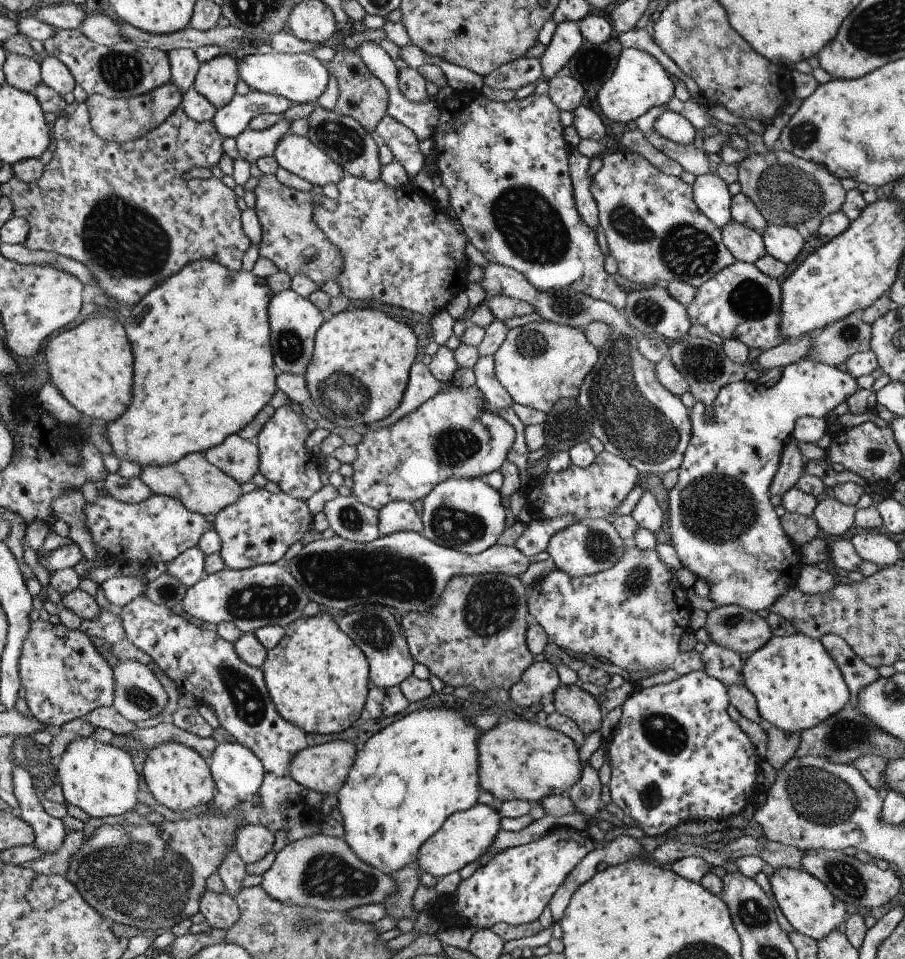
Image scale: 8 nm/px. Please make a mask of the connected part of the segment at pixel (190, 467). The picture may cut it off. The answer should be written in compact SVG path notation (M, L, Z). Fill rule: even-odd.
M192 453L166 467L145 465L141 468L143 470L140 478L150 487L152 494L176 497L189 510L200 512L201 515L217 515L243 495L242 485L217 466L210 464L203 453Z

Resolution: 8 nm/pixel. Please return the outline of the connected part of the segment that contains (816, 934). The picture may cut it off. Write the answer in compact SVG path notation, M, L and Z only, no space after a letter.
M782 867L776 869L769 877L769 884L778 903L778 908L786 920L792 924L794 931L801 932L817 942L832 932L832 929L837 929L840 923L846 920L847 913L852 910L840 899L837 899L820 880L802 868Z

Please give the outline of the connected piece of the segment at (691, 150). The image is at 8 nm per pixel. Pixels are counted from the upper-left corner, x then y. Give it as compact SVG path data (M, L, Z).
M650 130L646 136L656 150L675 160L684 171L691 172L697 177L698 175L706 174L710 170L708 156L701 145L682 146L654 130Z

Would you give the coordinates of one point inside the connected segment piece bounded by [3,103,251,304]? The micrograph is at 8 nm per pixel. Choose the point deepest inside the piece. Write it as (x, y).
(125, 211)

